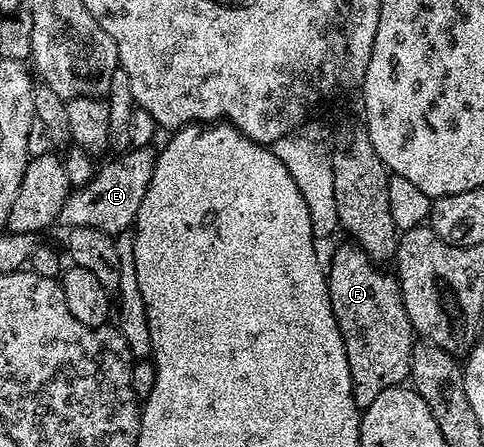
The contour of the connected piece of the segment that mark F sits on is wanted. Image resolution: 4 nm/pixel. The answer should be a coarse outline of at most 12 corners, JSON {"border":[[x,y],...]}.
{"border":[[346,243],[326,270],[355,404],[411,376],[399,279]]}

